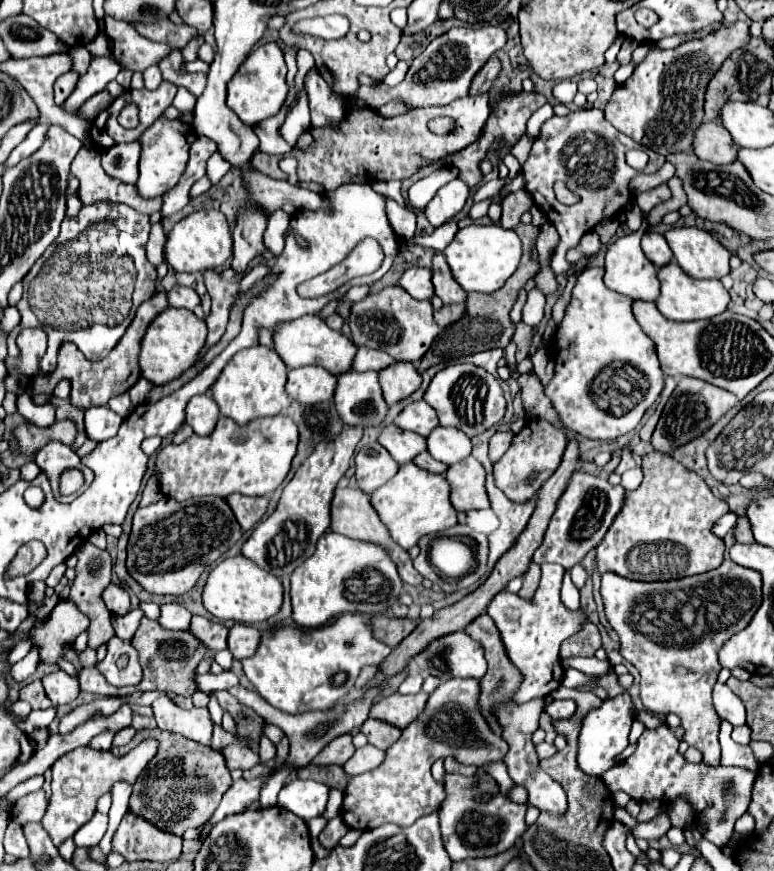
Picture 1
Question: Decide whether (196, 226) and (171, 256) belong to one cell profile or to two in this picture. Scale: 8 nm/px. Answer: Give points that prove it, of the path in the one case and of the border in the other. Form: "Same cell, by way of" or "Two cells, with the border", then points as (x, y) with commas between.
Same cell, by way of (183, 240)

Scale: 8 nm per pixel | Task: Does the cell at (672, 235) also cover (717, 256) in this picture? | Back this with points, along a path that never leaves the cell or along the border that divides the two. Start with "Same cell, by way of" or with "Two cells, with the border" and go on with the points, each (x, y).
Same cell, by way of (687, 237), (696, 251)

